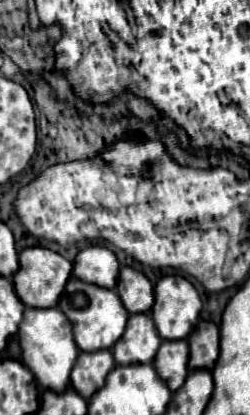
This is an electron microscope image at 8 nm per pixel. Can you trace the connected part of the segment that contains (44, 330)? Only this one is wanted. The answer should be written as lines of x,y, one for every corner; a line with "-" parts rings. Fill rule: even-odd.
25,307
17,335
19,335
19,343
21,343
23,363
31,369
31,373
35,375
39,385
45,389
51,389
55,393
61,393
69,385
69,375
71,375
73,363
79,355
79,347
73,339
71,323
63,315
63,311
59,311
57,307
49,307
49,309

